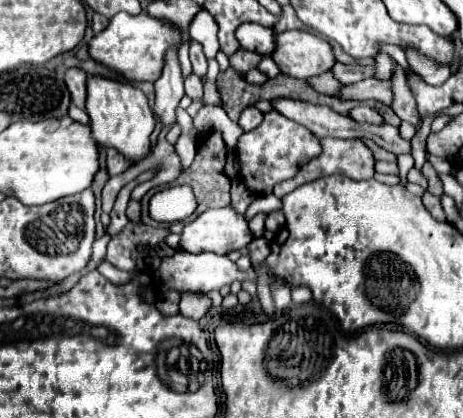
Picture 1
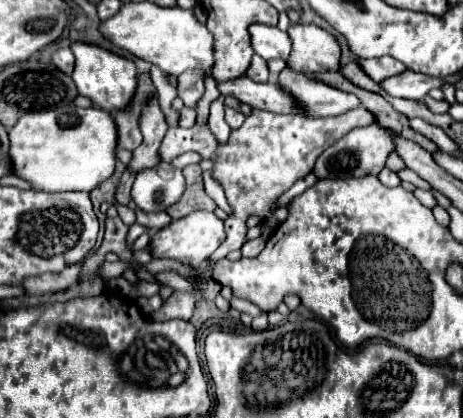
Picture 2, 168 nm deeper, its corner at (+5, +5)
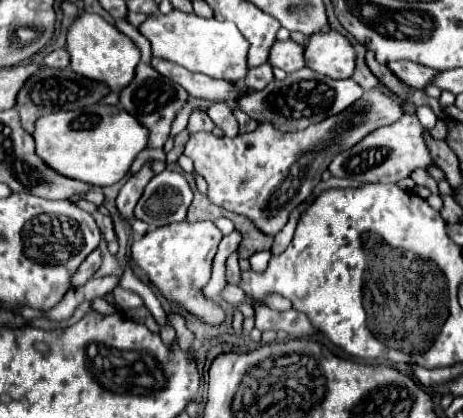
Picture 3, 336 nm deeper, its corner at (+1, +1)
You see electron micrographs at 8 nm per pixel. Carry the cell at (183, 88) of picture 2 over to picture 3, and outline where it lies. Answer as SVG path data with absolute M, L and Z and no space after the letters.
M192 110L190 122L188 122L188 132L198 132L198 130L214 130L214 122L210 122L210 116L204 110Z

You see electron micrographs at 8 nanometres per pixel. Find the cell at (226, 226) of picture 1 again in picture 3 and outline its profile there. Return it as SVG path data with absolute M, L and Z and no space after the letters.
M178 222L162 228L150 230L144 238L136 240L130 248L134 262L148 274L150 282L160 288L160 292L202 318L208 324L224 322L224 312L212 300L206 300L200 288L210 280L212 262L222 240L222 232L216 228L214 222Z

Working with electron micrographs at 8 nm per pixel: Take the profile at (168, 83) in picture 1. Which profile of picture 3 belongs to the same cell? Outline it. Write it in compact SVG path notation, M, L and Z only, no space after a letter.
M146 160L146 164L140 168L140 172L132 174L128 178L128 182L122 186L118 198L116 198L116 206L122 214L122 218L130 218L132 212L134 212L134 206L138 202L138 198L142 196L142 190L144 186L150 182L150 178L154 176L154 170L152 170L152 160Z

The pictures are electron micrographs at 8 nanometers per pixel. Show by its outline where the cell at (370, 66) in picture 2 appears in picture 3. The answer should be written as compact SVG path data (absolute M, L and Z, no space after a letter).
M408 60L390 62L388 66L390 66L390 70L394 70L394 76L398 76L398 80L406 82L406 86L410 86L410 88L426 86L438 74L438 72L434 72L422 64L414 64Z

